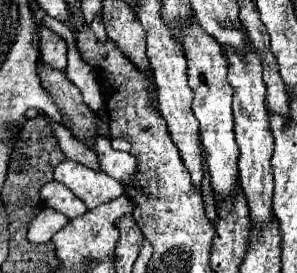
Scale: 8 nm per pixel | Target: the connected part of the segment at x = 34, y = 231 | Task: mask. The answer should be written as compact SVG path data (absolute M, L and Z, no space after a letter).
M44 208L36 220L30 222L30 230L28 230L28 240L30 242L48 242L52 240L52 236L64 228L64 224L68 222L68 218L52 208Z

